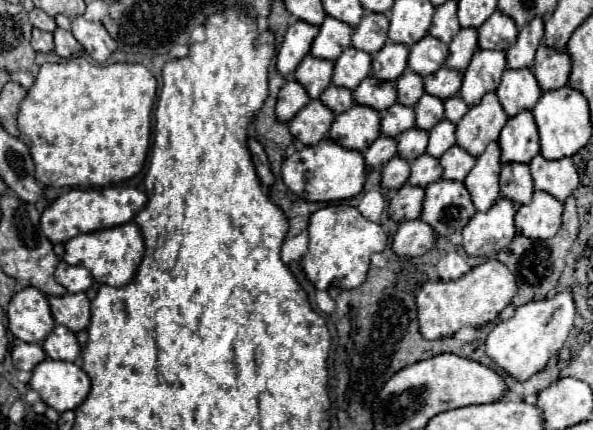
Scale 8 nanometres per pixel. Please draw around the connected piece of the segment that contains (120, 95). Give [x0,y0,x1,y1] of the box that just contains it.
[19,56,157,188]

